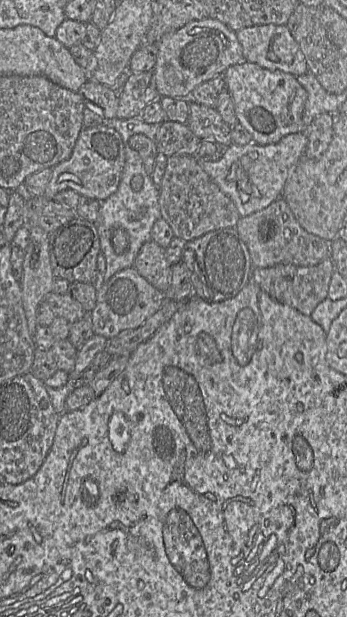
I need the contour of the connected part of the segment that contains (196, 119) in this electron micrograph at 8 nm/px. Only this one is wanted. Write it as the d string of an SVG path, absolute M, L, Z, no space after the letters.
M190 101L190 113L186 124L201 140L215 141L223 147L233 143L232 127L223 120L216 108Z

